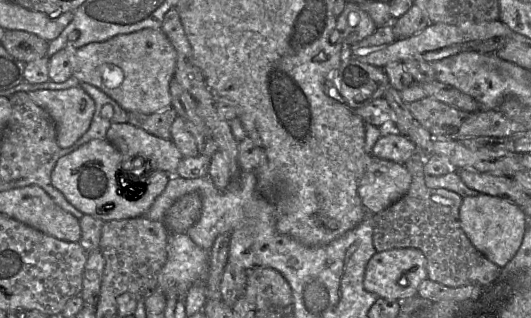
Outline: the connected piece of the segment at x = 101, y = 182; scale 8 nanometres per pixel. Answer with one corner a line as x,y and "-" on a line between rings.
93,139
59,158
51,173
52,185
70,204
83,214
103,222
145,215
154,200
165,189
168,180
169,175
161,170
136,174
132,177
125,176
125,171
121,168
119,150
102,139

